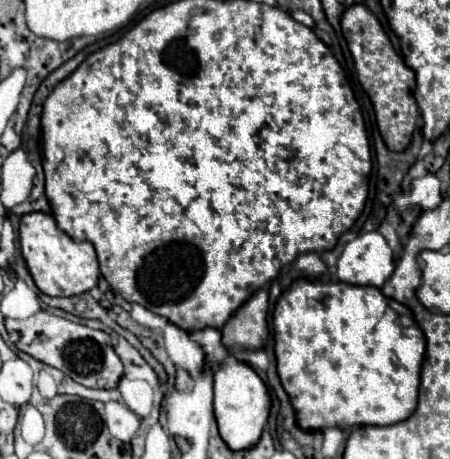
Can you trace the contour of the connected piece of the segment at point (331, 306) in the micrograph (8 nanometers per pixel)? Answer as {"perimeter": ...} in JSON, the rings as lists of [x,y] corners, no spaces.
{"perimeter":[[[301,277],[279,297],[273,311],[277,373],[303,429],[323,431],[327,427],[393,425],[405,421],[415,411],[425,335],[419,325],[401,327],[395,321],[399,315],[409,313],[405,305],[385,297],[377,287],[359,287],[343,281],[323,283]]]}

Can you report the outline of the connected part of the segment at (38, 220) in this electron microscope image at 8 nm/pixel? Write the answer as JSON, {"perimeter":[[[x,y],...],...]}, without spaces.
{"perimeter":[[[27,213],[21,217],[19,225],[21,253],[27,261],[29,273],[35,279],[35,285],[49,297],[69,297],[87,293],[97,285],[99,263],[95,249],[89,241],[73,241],[65,231],[61,231],[47,213]]]}

